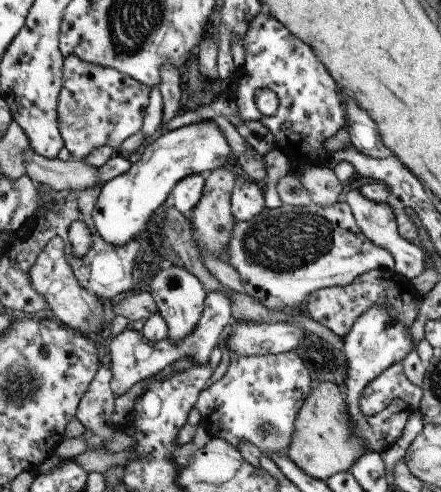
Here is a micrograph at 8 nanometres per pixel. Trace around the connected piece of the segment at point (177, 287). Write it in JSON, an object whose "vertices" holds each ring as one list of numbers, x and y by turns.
{"vertices":[[163,264,155,272,149,283,150,294,157,304,157,310,168,323,168,337,179,343,185,336,191,334,200,320,204,301,208,292,204,285,181,264]]}

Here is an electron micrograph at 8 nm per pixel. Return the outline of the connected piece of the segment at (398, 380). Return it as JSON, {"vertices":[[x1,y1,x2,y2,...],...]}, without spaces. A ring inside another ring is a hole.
{"vertices":[[394,361,362,389,358,406,362,414,372,416,382,412,394,398,400,398,415,411,419,409,422,397,423,390,404,375,402,361]]}

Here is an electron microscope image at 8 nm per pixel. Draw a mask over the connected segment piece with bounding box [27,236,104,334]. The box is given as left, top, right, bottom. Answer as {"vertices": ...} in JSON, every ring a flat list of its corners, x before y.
{"vertices":[[61,237,51,238,40,251,35,263,27,272,29,279,36,292,44,297,47,308,52,310,52,314,64,324,73,329,78,329,83,333,96,334,100,330,104,322,103,317,103,301,99,300,89,290,86,290,74,277,72,268,66,262,66,254,64,253,66,244]]}

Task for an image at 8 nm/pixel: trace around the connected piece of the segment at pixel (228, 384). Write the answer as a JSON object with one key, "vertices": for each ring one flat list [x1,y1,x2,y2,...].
{"vertices":[[294,351,251,357,231,354,230,366,224,376,200,392,195,407,202,415,201,424,210,432,211,437,224,439,235,447,240,440,247,440,258,446,262,454,268,457,273,452,287,454,296,415,303,405,303,400,311,393,313,382,308,367]]}

